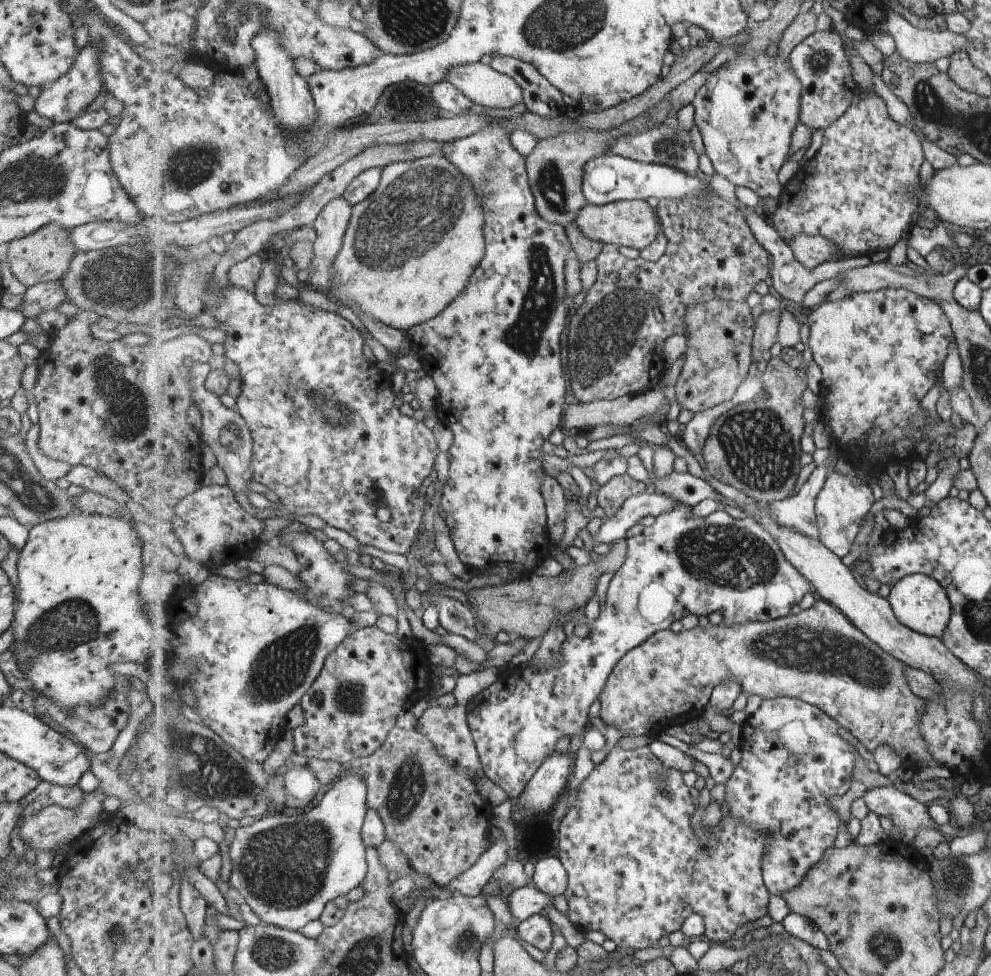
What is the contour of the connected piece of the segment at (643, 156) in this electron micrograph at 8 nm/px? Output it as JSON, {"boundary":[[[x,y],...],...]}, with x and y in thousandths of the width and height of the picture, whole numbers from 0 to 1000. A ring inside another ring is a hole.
{"boundary":[[[667,127],[649,136],[627,138],[616,148],[615,156],[636,162],[637,164],[649,165],[650,167],[677,169],[698,179],[705,178],[705,158],[699,152],[697,137],[695,137],[694,133],[690,133],[685,129],[676,131]]]}

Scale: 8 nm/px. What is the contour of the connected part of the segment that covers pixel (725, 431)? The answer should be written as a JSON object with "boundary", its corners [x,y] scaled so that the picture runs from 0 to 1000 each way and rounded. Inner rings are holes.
{"boundary":[[[790,357],[787,364],[780,365],[775,370],[775,376],[769,383],[772,390],[771,402],[758,412],[741,416],[721,431],[706,471],[723,491],[727,491],[728,494],[735,497],[739,496],[768,515],[777,515],[796,509],[798,502],[802,500],[802,496],[806,492],[806,484],[809,480],[808,451],[810,451],[810,443],[812,443],[810,404],[814,400],[812,379],[810,363],[804,361],[802,357]]]}

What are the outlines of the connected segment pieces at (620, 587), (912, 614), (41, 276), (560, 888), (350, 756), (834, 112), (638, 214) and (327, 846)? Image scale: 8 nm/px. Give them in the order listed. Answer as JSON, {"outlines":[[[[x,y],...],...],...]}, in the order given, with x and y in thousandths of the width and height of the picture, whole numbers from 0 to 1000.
{"outlines":[[[[688,515],[675,525],[663,528],[661,535],[656,539],[647,537],[638,539],[633,544],[632,554],[634,557],[634,571],[629,577],[627,584],[624,584],[618,590],[614,603],[612,605],[612,614],[607,619],[605,629],[600,636],[593,639],[595,649],[589,654],[582,653],[582,650],[573,652],[561,672],[561,681],[553,685],[541,685],[533,681],[531,689],[527,689],[530,698],[530,703],[528,703],[528,705],[530,705],[530,711],[518,711],[518,691],[516,691],[516,685],[513,685],[513,693],[510,695],[507,704],[505,704],[503,698],[499,698],[492,706],[480,711],[476,717],[469,722],[471,724],[471,738],[474,742],[487,787],[497,801],[504,803],[506,807],[509,807],[514,813],[517,820],[524,818],[529,813],[529,809],[533,807],[533,803],[537,800],[537,797],[541,795],[541,791],[549,784],[550,780],[559,774],[562,760],[564,760],[566,756],[570,756],[570,754],[574,757],[580,756],[582,752],[588,752],[589,749],[594,746],[594,725],[596,725],[596,721],[598,721],[602,715],[605,715],[605,711],[608,709],[620,682],[638,664],[649,660],[656,652],[659,652],[659,650],[666,645],[684,641],[684,636],[692,629],[715,631],[717,627],[728,627],[730,637],[736,641],[749,640],[751,637],[756,636],[777,636],[796,630],[800,620],[806,619],[816,605],[822,607],[822,602],[820,602],[819,598],[812,592],[812,589],[809,589],[808,585],[804,584],[804,581],[800,580],[799,576],[796,576],[796,573],[792,570],[790,564],[788,564],[783,551],[764,532],[758,529],[754,529],[751,532],[743,532],[740,531],[738,527],[734,527],[731,522],[720,524],[712,530],[699,529],[697,519],[693,515]]],[[[923,587],[913,590],[901,600],[896,614],[901,625],[904,626],[905,633],[913,641],[929,650],[950,655],[961,636],[961,617],[956,606],[945,592],[936,588]]],[[[50,227],[24,243],[7,250],[6,264],[11,281],[26,294],[37,290],[55,290],[70,275],[70,267],[77,254],[70,244],[72,233],[67,228]]],[[[551,878],[544,881],[540,885],[538,903],[546,914],[559,920],[570,916],[574,908],[572,890],[564,878]]],[[[380,641],[354,649],[330,674],[315,705],[304,716],[307,741],[295,748],[297,770],[311,777],[340,780],[351,784],[356,778],[379,772],[401,740],[405,727],[425,717],[432,718],[438,710],[435,703],[435,678],[432,663],[421,654],[403,654]]],[[[838,29],[817,35],[796,55],[799,69],[811,86],[807,125],[820,133],[837,131],[855,115],[863,98],[871,94],[871,91],[863,86],[855,50],[851,39]]],[[[633,204],[612,210],[593,208],[586,214],[580,227],[598,246],[625,252],[635,252],[645,257],[661,248],[667,238],[667,227],[660,214],[660,207],[653,204]]],[[[352,792],[346,799],[342,799],[338,804],[335,805],[334,809],[330,810],[328,816],[325,818],[324,822],[308,834],[288,836],[285,833],[274,833],[270,836],[265,836],[261,838],[255,844],[250,846],[244,846],[238,849],[233,856],[232,863],[233,867],[231,869],[231,874],[233,874],[233,881],[235,883],[235,891],[232,891],[232,897],[230,898],[230,908],[234,914],[238,915],[253,932],[262,941],[263,945],[269,946],[271,948],[277,948],[281,950],[286,950],[287,952],[292,952],[293,954],[302,953],[306,951],[308,947],[312,947],[314,943],[320,943],[328,928],[346,918],[352,916],[356,910],[360,910],[364,906],[364,902],[368,902],[371,892],[371,883],[369,878],[369,867],[366,863],[365,848],[368,844],[369,837],[371,836],[371,805],[370,802],[359,796],[355,792]]]]}

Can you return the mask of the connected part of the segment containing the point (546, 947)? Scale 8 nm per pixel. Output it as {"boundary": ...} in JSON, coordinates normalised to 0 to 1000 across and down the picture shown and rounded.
{"boundary":[[[542,935],[522,947],[524,961],[540,971],[554,975],[558,969],[558,946],[550,936]]]}

